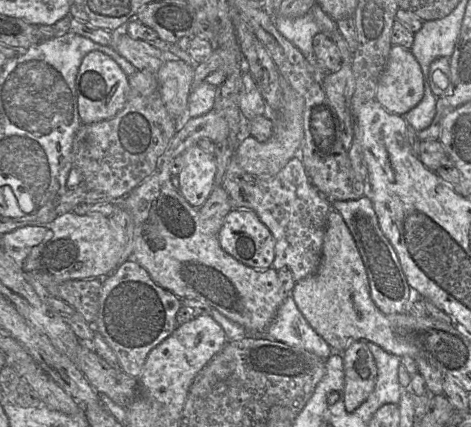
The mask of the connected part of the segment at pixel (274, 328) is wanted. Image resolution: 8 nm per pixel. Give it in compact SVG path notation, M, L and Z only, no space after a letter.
M291 294L281 304L264 334L254 336L264 336L289 346L303 348L322 359L327 359L332 354L330 345L306 321Z

